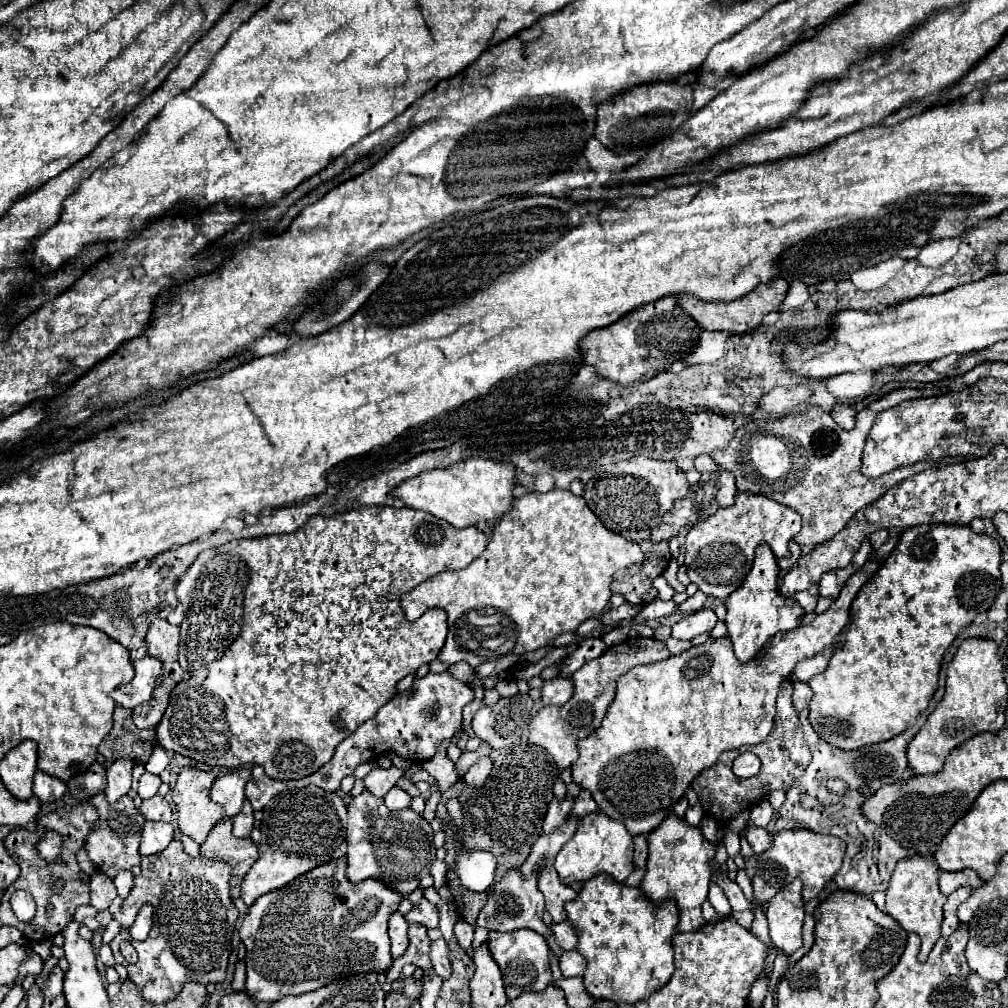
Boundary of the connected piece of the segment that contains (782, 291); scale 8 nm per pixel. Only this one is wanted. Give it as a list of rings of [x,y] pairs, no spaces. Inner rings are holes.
[[[774,278],[772,282],[768,282],[764,286],[756,286],[756,290],[752,290],[752,294],[746,294],[744,298],[732,300],[732,302],[724,302],[724,300],[704,302],[704,300],[692,298],[690,294],[678,296],[678,302],[684,310],[688,310],[688,314],[692,314],[692,318],[696,318],[696,322],[700,322],[700,326],[704,326],[704,330],[724,330],[730,334],[744,334],[744,332],[750,332],[756,326],[760,326],[762,318],[766,314],[778,310],[778,306],[786,298],[788,288],[790,288],[790,284],[784,278]]]

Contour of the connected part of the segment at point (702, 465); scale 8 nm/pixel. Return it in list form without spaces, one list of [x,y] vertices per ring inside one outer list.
[[[702,454],[702,456],[698,456],[696,460],[694,460],[694,466],[696,466],[696,470],[702,474],[702,472],[716,472],[718,470],[718,466],[714,464],[714,460],[708,456],[708,454]]]

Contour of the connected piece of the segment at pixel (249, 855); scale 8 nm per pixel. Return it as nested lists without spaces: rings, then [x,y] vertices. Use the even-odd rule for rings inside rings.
[[[222,818],[208,834],[208,838],[200,844],[200,854],[210,860],[224,860],[232,866],[232,875],[242,878],[252,868],[252,864],[258,860],[258,848],[250,838],[232,838],[232,820]]]

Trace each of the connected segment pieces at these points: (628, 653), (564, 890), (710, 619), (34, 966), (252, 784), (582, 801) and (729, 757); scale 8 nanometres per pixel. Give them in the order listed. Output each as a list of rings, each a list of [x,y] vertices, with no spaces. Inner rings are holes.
[[[636,638],[626,640],[618,646],[608,648],[600,658],[586,662],[578,672],[574,672],[574,694],[562,706],[544,706],[530,722],[530,742],[542,746],[552,754],[558,768],[568,768],[578,760],[578,750],[574,748],[578,740],[590,736],[594,730],[600,728],[608,706],[616,694],[616,680],[640,664],[654,664],[660,660],[668,660],[670,652],[666,650],[664,642],[654,638]]]
[[[552,864],[546,866],[546,870],[542,870],[540,878],[538,878],[538,890],[544,894],[546,900],[546,910],[550,912],[550,916],[554,918],[554,922],[566,922],[566,910],[564,904],[568,900],[574,900],[578,894],[560,882],[556,870]]]
[[[702,608],[690,616],[686,616],[684,620],[680,620],[678,624],[672,626],[672,636],[678,640],[692,640],[700,634],[710,632],[716,626],[716,614],[710,608]]]
[[[25,943],[23,946],[26,948],[26,951],[28,951],[29,958],[24,964],[22,964],[22,966],[20,966],[19,974],[15,981],[16,984],[19,982],[21,983],[24,977],[29,974],[38,976],[44,965],[42,958],[34,952],[29,943]]]
[[[262,766],[252,768],[252,778],[246,786],[246,798],[252,802],[254,810],[262,810],[273,796],[292,785],[291,782],[274,780],[266,776]]]
[[[582,790],[580,796],[574,800],[572,816],[574,816],[574,818],[582,818],[582,816],[586,816],[586,814],[590,814],[590,812],[596,812],[596,802],[592,800],[592,796],[590,796],[586,790]]]
[[[788,680],[782,682],[780,686],[780,694],[778,694],[778,700],[776,700],[776,718],[774,718],[774,728],[772,732],[768,734],[766,742],[762,742],[760,746],[742,746],[742,748],[736,748],[736,750],[728,750],[720,756],[720,762],[716,762],[716,766],[712,766],[712,770],[704,770],[704,774],[700,774],[698,778],[692,780],[692,790],[696,792],[698,796],[698,802],[702,804],[704,808],[704,814],[712,820],[716,820],[720,826],[724,826],[728,820],[732,820],[738,812],[744,812],[744,810],[750,810],[754,808],[756,804],[760,804],[762,800],[768,798],[770,792],[774,790],[782,790],[782,792],[788,792],[794,784],[794,780],[798,776],[802,776],[802,772],[806,770],[810,762],[810,750],[808,750],[808,744],[804,740],[804,734],[802,734],[802,724],[800,724],[800,718],[798,718],[798,712],[792,704],[792,684]],[[744,752],[754,752],[760,762],[762,762],[762,768],[760,772],[754,776],[754,778],[738,778],[730,772],[730,764]]]

